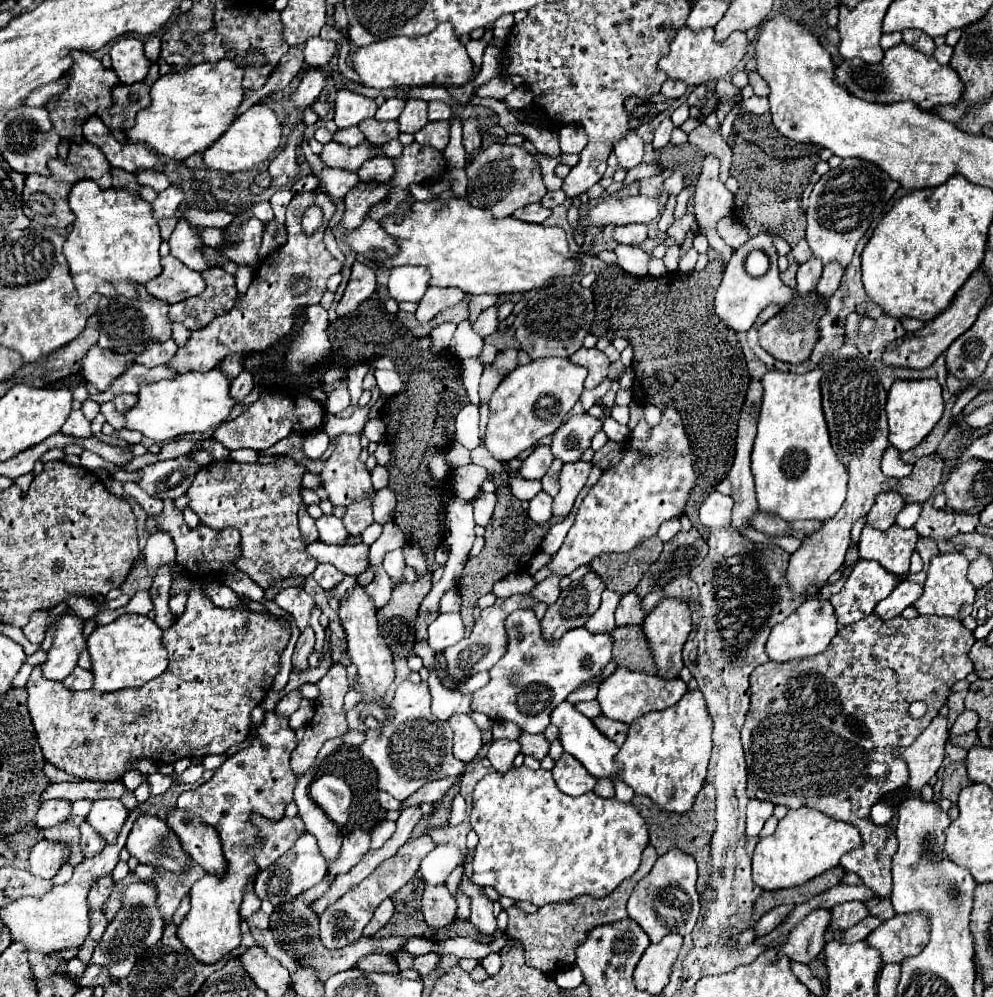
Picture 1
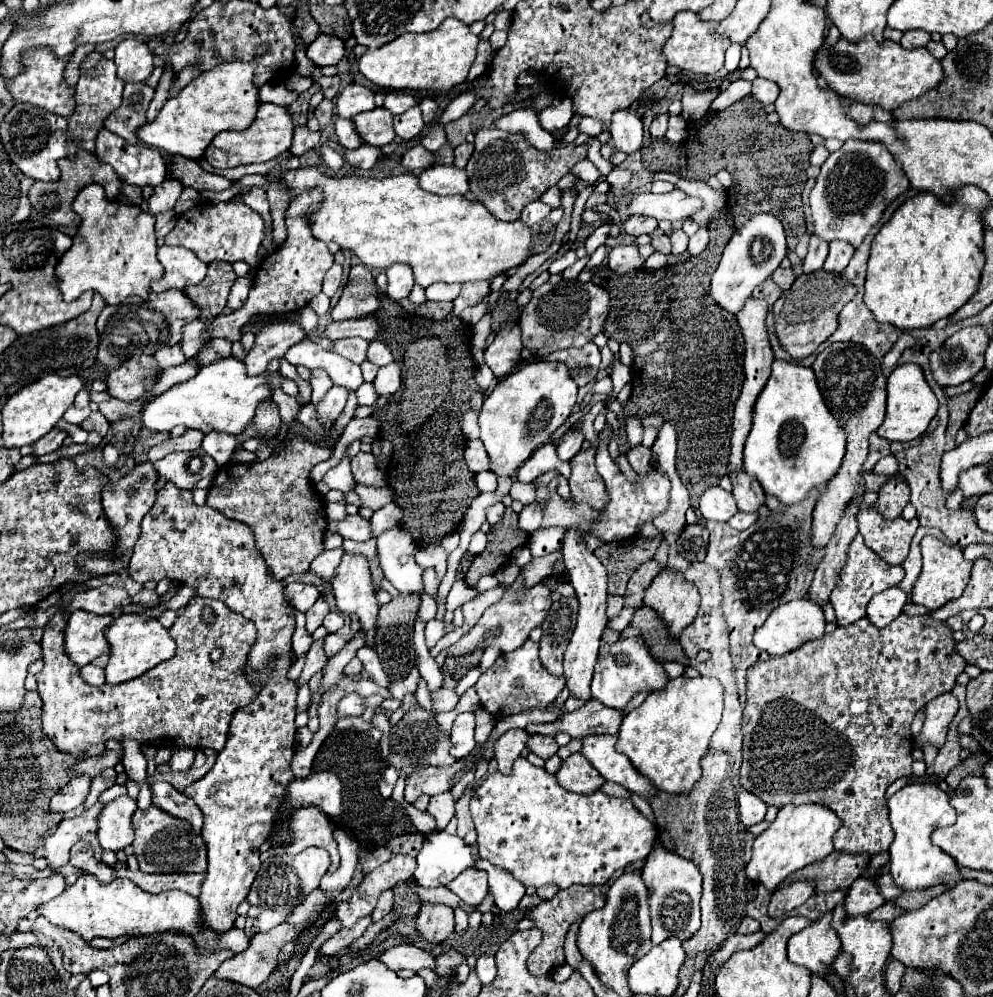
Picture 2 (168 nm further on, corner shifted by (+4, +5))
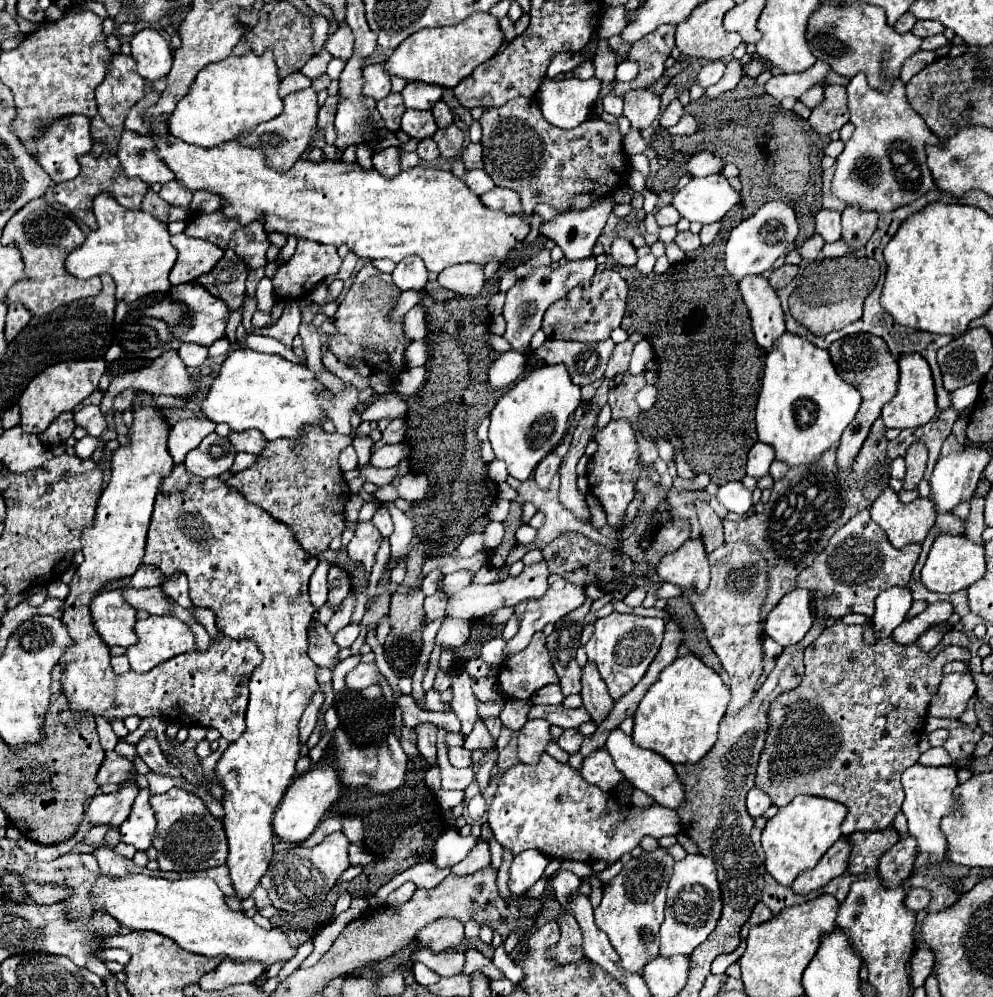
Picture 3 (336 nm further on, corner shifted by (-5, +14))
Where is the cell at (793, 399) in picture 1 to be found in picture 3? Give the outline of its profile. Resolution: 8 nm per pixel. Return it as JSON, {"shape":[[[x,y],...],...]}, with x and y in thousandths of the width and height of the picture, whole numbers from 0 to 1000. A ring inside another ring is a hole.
{"shape":[[[796,333],[783,341],[781,349],[771,359],[767,389],[761,403],[763,441],[779,449],[781,461],[796,469],[822,465],[832,451],[844,447],[848,433],[860,421],[864,409],[864,391],[844,377],[834,351],[822,349],[812,339]]]}

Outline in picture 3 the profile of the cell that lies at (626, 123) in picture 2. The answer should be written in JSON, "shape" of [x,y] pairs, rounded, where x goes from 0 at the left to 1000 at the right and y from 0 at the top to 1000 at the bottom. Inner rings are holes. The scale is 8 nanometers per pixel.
{"shape":[[[634,90],[628,96],[628,116],[636,128],[651,130],[665,112],[665,98],[655,90]]]}

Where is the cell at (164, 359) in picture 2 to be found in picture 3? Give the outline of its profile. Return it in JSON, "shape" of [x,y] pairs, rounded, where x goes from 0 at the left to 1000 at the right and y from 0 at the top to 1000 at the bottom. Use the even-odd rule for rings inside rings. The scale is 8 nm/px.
{"shape":[[[183,345],[179,349],[179,357],[189,369],[199,369],[207,361],[207,355],[209,351],[201,345]]]}

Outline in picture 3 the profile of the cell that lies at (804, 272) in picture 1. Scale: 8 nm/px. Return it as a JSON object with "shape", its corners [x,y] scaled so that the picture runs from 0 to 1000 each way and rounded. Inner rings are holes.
{"shape":[[[826,211],[822,215],[822,233],[830,239],[830,243],[846,241],[846,213],[840,211]]]}

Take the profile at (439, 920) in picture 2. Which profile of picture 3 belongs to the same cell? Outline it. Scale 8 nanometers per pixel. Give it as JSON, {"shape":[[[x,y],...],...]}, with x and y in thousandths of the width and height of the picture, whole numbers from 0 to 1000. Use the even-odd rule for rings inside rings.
{"shape":[[[441,921],[429,927],[421,937],[421,945],[433,951],[435,955],[457,951],[465,945],[465,941],[467,941],[467,929],[463,923],[457,921]]]}

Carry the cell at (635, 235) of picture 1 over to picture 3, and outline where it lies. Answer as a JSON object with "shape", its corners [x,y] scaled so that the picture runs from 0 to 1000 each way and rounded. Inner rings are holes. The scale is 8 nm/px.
{"shape":[[[667,207],[659,213],[659,219],[665,227],[675,227],[675,225],[683,225],[685,221],[685,215],[677,209],[677,207]]]}

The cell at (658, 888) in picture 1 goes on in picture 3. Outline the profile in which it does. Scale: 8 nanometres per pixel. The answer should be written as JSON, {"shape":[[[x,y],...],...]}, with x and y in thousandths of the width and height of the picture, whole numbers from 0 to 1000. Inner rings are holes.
{"shape":[[[693,857],[687,863],[679,865],[679,875],[673,885],[673,905],[671,905],[671,923],[665,929],[665,959],[697,957],[697,953],[707,947],[713,937],[719,933],[725,915],[725,889],[721,883],[719,863],[707,857]]]}

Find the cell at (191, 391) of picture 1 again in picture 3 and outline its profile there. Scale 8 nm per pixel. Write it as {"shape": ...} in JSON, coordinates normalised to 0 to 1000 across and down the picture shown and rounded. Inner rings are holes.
{"shape":[[[236,351],[224,363],[216,377],[211,391],[203,397],[203,417],[218,425],[232,425],[236,433],[262,431],[268,441],[300,439],[304,427],[322,425],[328,419],[324,407],[318,403],[322,383],[302,365],[294,365],[280,355],[262,355],[256,351]]]}

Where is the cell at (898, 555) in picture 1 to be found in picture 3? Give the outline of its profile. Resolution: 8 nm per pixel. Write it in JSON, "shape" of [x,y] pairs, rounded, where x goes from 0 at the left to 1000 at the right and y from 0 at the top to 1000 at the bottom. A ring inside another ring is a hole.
{"shape":[[[894,487],[880,502],[876,514],[878,522],[892,534],[900,550],[928,546],[943,522],[941,506],[935,499],[922,499],[920,504],[908,506],[902,493]]]}

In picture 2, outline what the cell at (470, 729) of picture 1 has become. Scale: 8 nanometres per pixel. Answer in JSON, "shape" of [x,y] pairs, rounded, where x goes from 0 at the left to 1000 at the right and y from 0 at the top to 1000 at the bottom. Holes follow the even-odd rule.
{"shape":[[[462,715],[458,725],[456,725],[456,735],[454,735],[454,755],[458,761],[468,759],[470,755],[474,755],[480,745],[476,741],[476,731],[478,731],[478,719],[476,715]]]}

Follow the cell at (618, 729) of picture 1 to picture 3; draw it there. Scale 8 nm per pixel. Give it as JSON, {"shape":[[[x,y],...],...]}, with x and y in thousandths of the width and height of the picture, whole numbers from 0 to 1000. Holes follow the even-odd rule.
{"shape":[[[566,706],[562,708],[536,708],[532,714],[532,720],[548,720],[552,722],[556,728],[564,728],[564,730],[582,730],[588,724],[596,724],[594,714],[590,714],[588,708],[580,710],[580,712],[572,712]]]}

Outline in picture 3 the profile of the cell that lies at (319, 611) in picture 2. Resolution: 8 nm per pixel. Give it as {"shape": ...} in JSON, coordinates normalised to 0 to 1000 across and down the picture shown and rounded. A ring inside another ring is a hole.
{"shape":[[[332,568],[330,574],[330,602],[328,608],[338,610],[344,606],[344,602],[348,602],[348,598],[352,596],[352,582],[350,576],[340,570],[340,568]]]}

